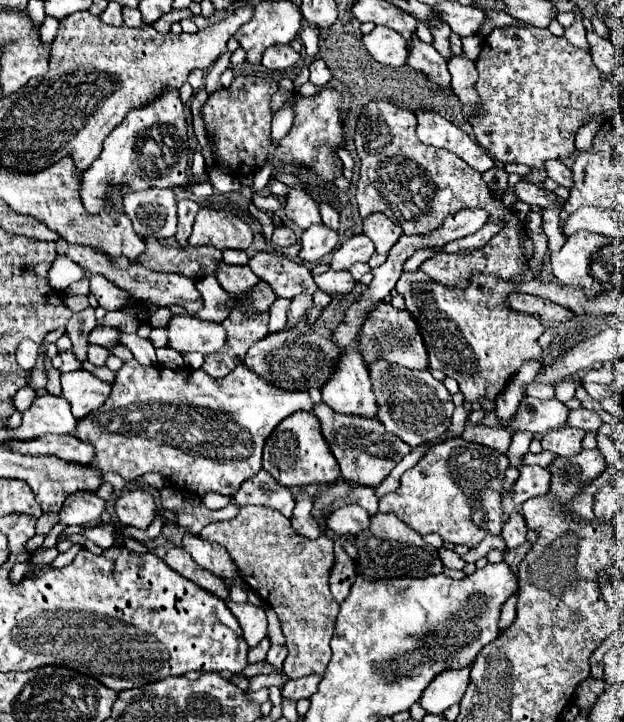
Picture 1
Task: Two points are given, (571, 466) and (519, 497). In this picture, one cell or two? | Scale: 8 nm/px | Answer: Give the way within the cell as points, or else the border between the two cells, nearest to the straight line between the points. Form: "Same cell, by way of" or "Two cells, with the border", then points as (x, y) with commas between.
Two cells, with the border (549, 467), (552, 474), (550, 491)

